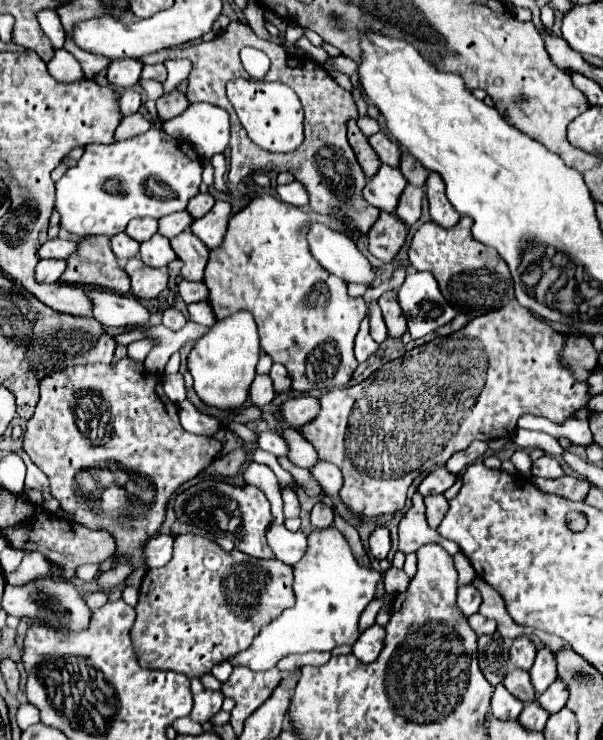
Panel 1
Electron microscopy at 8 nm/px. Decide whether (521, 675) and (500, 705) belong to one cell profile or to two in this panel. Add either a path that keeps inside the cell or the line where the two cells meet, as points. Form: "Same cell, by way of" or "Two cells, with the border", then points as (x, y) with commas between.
Two cells, with the border (503, 683), (503, 686), (505, 686), (505, 688), (510, 692), (510, 695), (517, 697), (517, 700), (522, 700), (524, 703)

